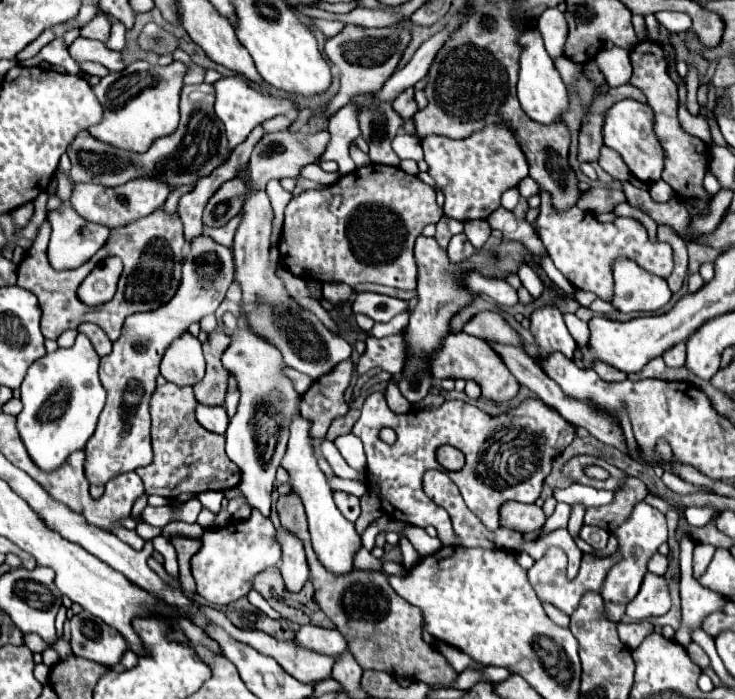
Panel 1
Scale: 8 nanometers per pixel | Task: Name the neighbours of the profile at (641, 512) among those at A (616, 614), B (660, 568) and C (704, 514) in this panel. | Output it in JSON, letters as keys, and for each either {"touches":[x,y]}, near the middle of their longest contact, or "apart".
{"A":{"touches":[615,602]},"B":{"touches":[648,560]},"C":"apart"}

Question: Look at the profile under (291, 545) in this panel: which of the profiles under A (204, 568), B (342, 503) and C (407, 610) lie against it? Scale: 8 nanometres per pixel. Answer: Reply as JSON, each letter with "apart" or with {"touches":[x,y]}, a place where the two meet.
{"A":{"touches":[280,548]},"B":"apart","C":{"touches":[303,548]}}

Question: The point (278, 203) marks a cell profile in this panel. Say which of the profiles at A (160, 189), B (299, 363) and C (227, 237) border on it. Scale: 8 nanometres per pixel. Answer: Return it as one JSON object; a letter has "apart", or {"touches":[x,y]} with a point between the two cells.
{"A":"apart","B":{"touches":[272,219]},"C":"apart"}

